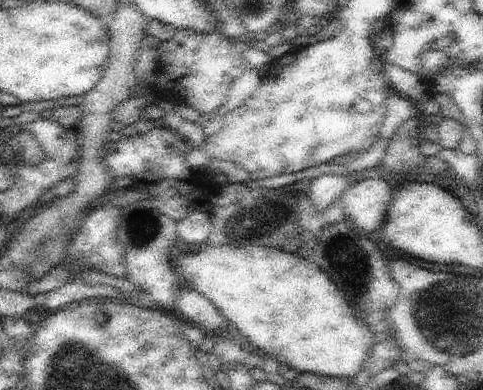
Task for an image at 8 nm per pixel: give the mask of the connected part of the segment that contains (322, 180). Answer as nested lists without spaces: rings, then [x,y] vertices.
[[[331,172],[319,175],[309,181],[307,195],[313,206],[319,212],[324,213],[340,198],[341,193],[347,188],[350,179],[351,177],[347,175],[335,175]]]

